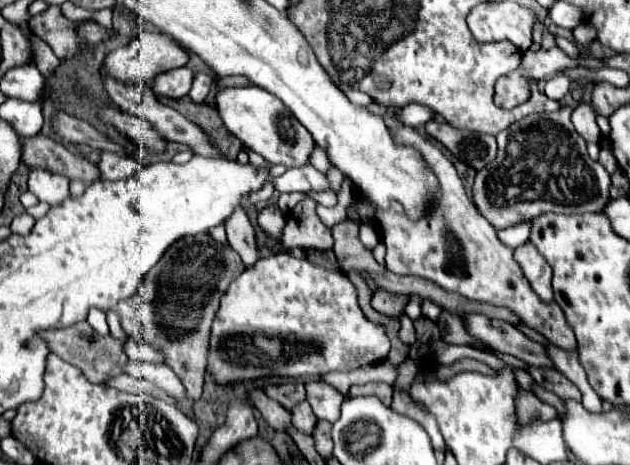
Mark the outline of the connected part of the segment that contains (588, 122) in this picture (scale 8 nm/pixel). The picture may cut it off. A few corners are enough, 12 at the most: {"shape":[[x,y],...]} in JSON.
{"shape":[[591,103],[573,109],[575,131],[587,143],[599,143],[597,111]]}

